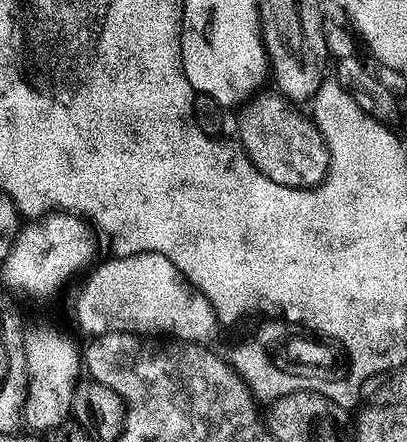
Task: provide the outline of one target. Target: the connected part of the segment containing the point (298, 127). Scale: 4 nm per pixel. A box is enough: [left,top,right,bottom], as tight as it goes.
[237,92,329,189]

